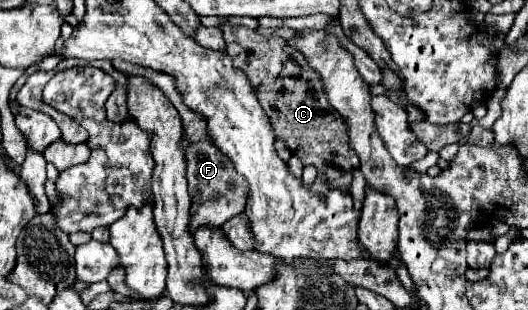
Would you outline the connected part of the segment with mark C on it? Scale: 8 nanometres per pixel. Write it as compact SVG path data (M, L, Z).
M224 25L222 31L226 39L226 53L232 57L234 67L242 69L250 79L274 133L290 147L292 155L300 157L304 167L314 165L316 171L326 177L330 189L350 193L360 159L350 147L346 121L326 99L318 71L312 69L306 57L282 37L262 37L254 29L230 25Z

